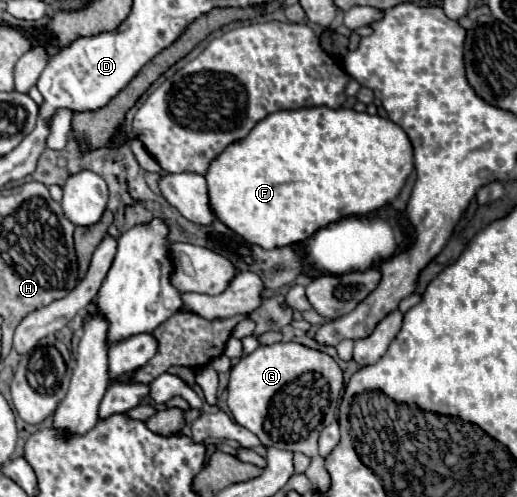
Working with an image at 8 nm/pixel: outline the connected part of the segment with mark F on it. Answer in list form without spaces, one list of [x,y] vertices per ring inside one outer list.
[[[307,107],[277,111],[259,121],[251,133],[229,145],[207,171],[211,209],[237,235],[263,249],[299,245],[313,237],[317,229],[351,215],[367,215],[395,201],[413,171],[413,147],[405,131],[379,115],[357,113],[353,109]]]

